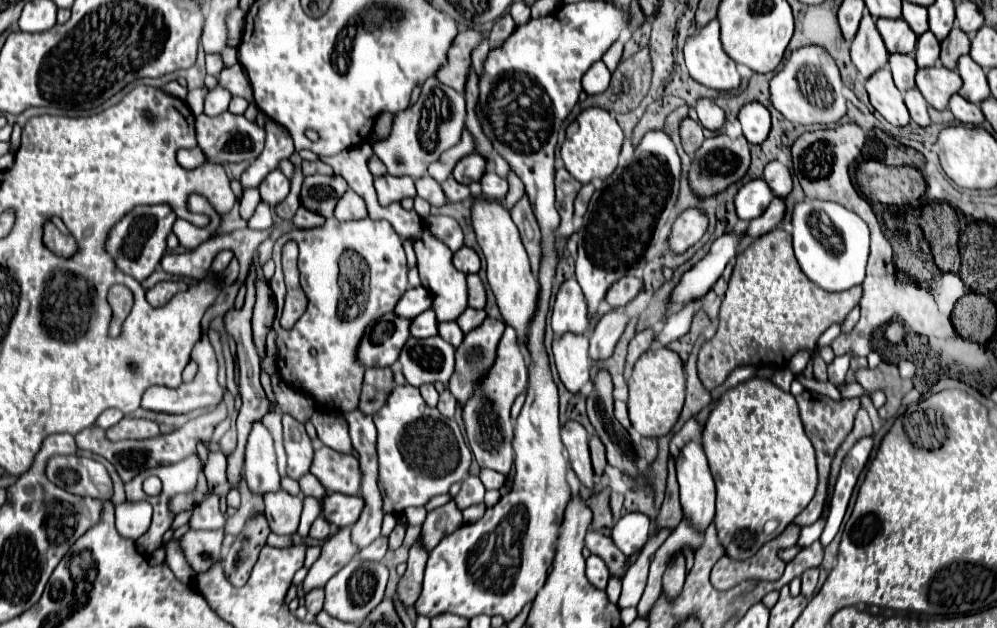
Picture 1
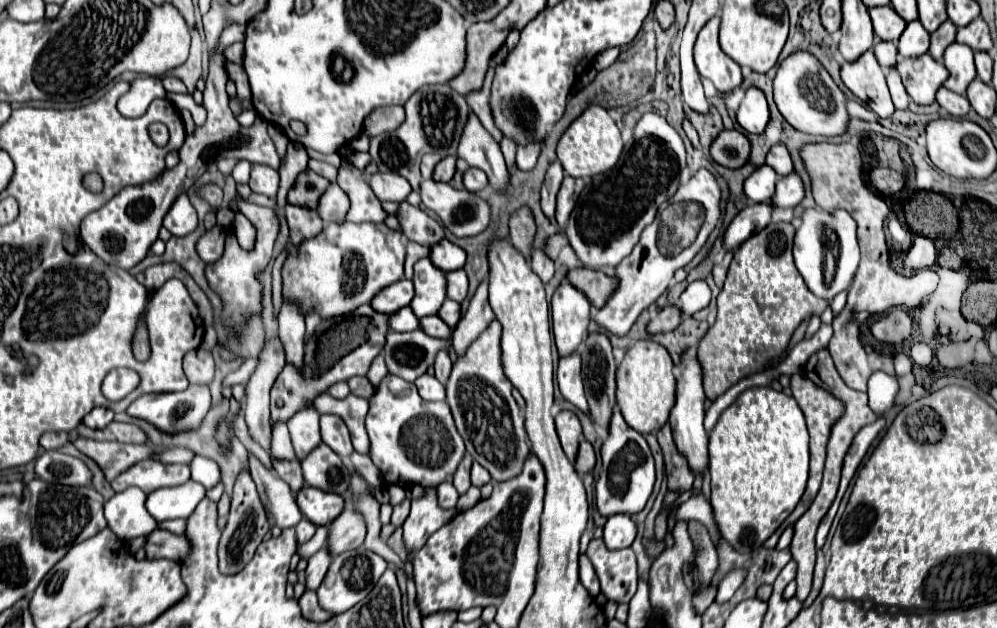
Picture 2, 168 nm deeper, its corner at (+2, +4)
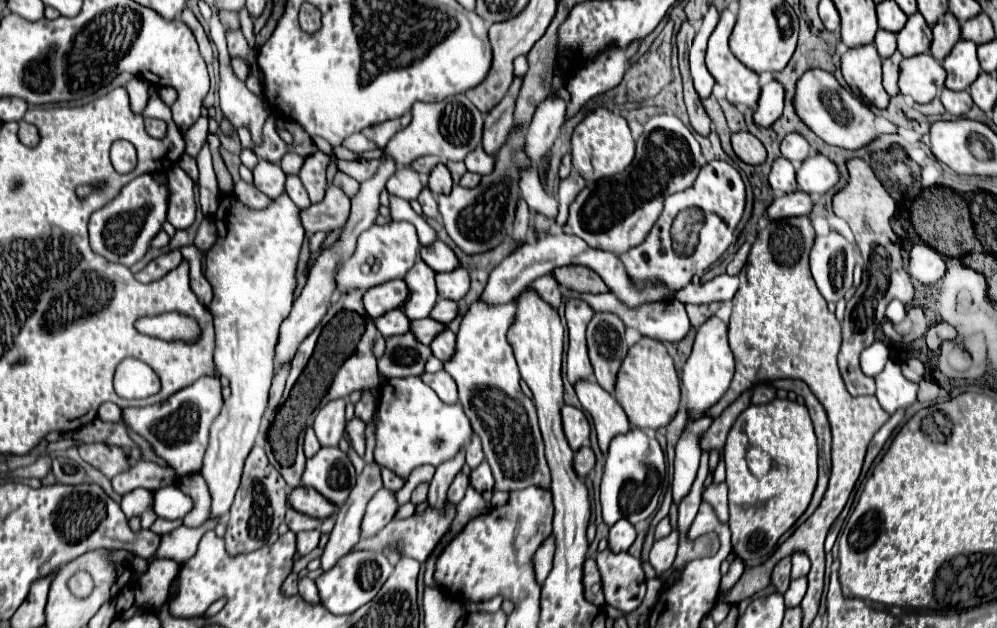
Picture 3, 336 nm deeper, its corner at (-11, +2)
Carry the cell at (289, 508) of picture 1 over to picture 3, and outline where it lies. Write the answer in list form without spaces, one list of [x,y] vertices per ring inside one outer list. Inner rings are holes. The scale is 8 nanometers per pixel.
[[[287,508],[287,516],[285,516],[285,522],[287,522],[287,526],[293,530],[293,532],[301,532],[301,530],[315,530],[315,528],[319,528],[319,524],[321,524],[321,520],[313,520],[313,518],[309,518],[309,516],[305,516],[305,514],[301,514],[301,512],[297,512],[295,508]]]

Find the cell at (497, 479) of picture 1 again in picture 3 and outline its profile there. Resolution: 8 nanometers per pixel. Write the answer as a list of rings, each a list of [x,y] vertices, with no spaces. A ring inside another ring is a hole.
[[[481,462],[479,468],[475,468],[471,472],[469,480],[471,480],[471,486],[475,486],[479,492],[493,490],[493,486],[495,486],[495,480],[493,480],[493,474],[491,474],[491,468],[487,462]]]

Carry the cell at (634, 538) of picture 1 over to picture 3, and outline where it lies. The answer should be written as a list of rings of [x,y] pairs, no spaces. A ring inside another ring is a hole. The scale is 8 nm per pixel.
[[[619,520],[617,524],[611,526],[611,532],[609,532],[609,548],[613,552],[629,550],[633,546],[635,538],[637,538],[635,526],[629,524],[629,520]]]

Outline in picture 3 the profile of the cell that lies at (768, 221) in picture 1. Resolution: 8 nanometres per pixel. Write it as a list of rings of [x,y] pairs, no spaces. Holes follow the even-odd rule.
[[[809,156],[797,170],[797,184],[809,196],[821,196],[833,188],[839,180],[839,172],[825,156]]]

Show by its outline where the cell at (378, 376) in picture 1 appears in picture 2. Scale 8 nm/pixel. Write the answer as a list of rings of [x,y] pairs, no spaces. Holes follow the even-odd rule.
[[[360,376],[360,378],[350,378],[348,380],[348,386],[350,386],[350,392],[354,396],[362,396],[362,398],[370,398],[374,394],[374,386],[368,382],[368,378]]]

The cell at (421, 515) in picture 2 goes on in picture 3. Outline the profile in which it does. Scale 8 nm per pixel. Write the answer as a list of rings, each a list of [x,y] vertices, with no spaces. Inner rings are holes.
[[[459,452],[453,460],[441,464],[429,484],[429,498],[427,498],[427,504],[431,508],[437,508],[437,510],[443,510],[447,506],[447,490],[453,482],[453,478],[459,474],[461,466],[465,464],[465,454]]]

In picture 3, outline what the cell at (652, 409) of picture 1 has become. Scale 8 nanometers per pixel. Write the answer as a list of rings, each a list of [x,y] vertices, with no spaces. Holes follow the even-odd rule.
[[[647,336],[631,346],[621,364],[621,372],[617,374],[615,394],[633,426],[643,430],[657,430],[661,426],[667,426],[675,418],[681,400],[681,380],[671,354],[667,352],[667,346]]]

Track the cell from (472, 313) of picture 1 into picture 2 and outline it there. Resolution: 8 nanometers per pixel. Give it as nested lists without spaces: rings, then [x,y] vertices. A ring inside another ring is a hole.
[[[444,300],[442,308],[438,310],[438,316],[440,316],[450,328],[456,326],[458,320],[460,320],[460,304],[454,302],[454,300]]]

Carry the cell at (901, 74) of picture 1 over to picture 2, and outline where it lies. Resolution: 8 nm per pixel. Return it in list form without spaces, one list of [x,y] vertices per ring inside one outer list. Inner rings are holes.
[[[876,40],[874,42],[874,56],[876,60],[880,62],[882,68],[888,68],[888,66],[896,66],[896,56],[898,56],[898,50],[896,50],[896,44],[894,42],[884,42],[884,40]]]

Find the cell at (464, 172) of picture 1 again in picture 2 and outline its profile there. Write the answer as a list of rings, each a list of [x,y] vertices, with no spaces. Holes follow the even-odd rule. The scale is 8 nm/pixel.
[[[446,156],[436,164],[432,178],[436,182],[450,182],[450,178],[454,176],[454,168],[456,168],[456,156]]]

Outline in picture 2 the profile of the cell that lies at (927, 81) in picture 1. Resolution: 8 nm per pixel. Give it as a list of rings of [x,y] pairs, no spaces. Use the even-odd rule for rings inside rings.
[[[922,54],[916,58],[902,58],[896,64],[896,70],[902,78],[908,96],[916,104],[932,104],[936,90],[948,78],[946,66],[938,64],[930,54]]]

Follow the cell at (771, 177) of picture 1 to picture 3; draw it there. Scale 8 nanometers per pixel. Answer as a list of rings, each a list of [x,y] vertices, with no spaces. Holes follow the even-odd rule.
[[[787,134],[781,142],[781,156],[793,162],[795,166],[803,164],[809,158],[809,144],[801,134]]]

